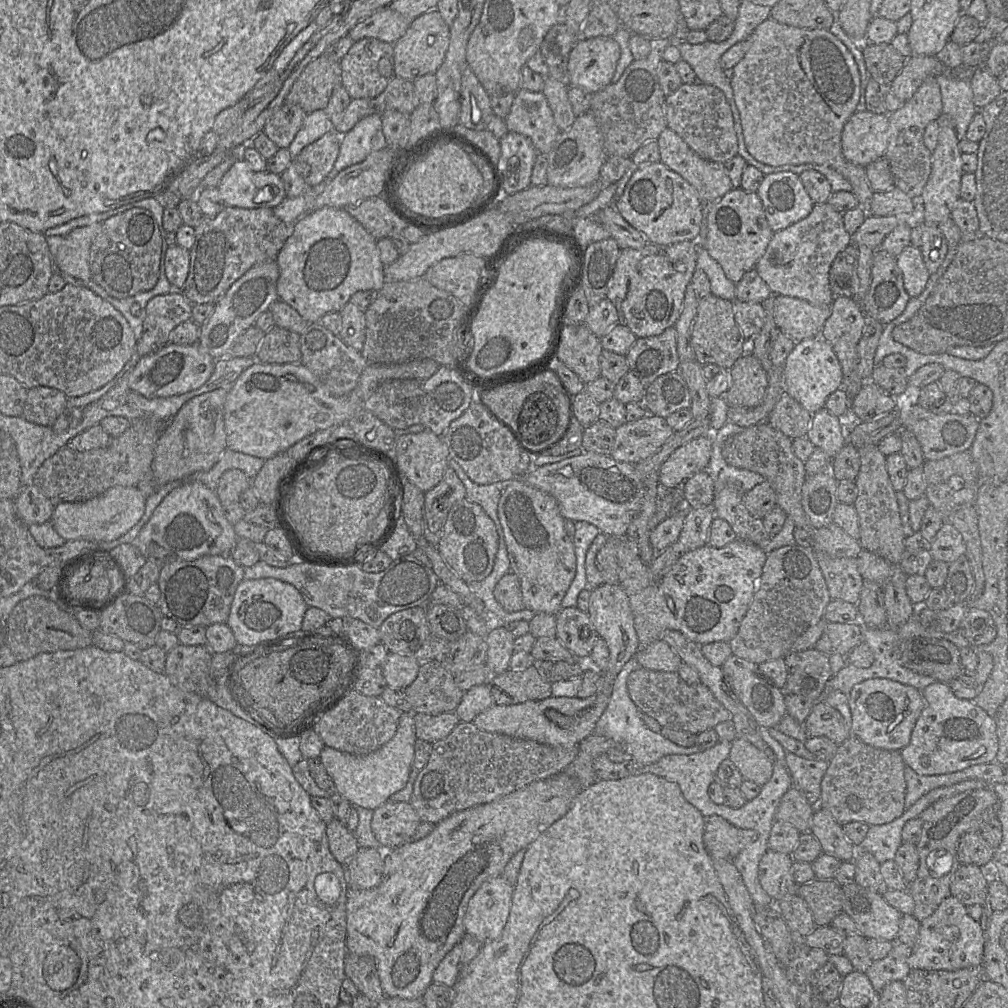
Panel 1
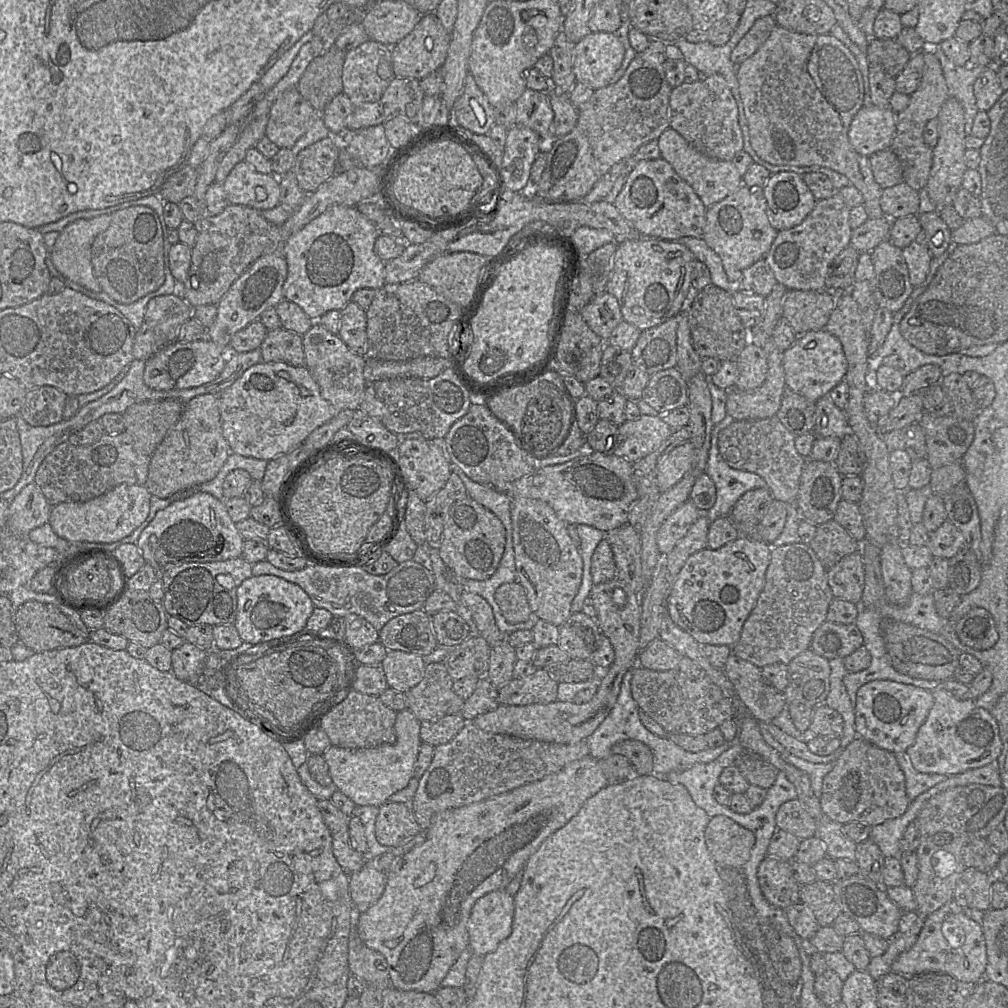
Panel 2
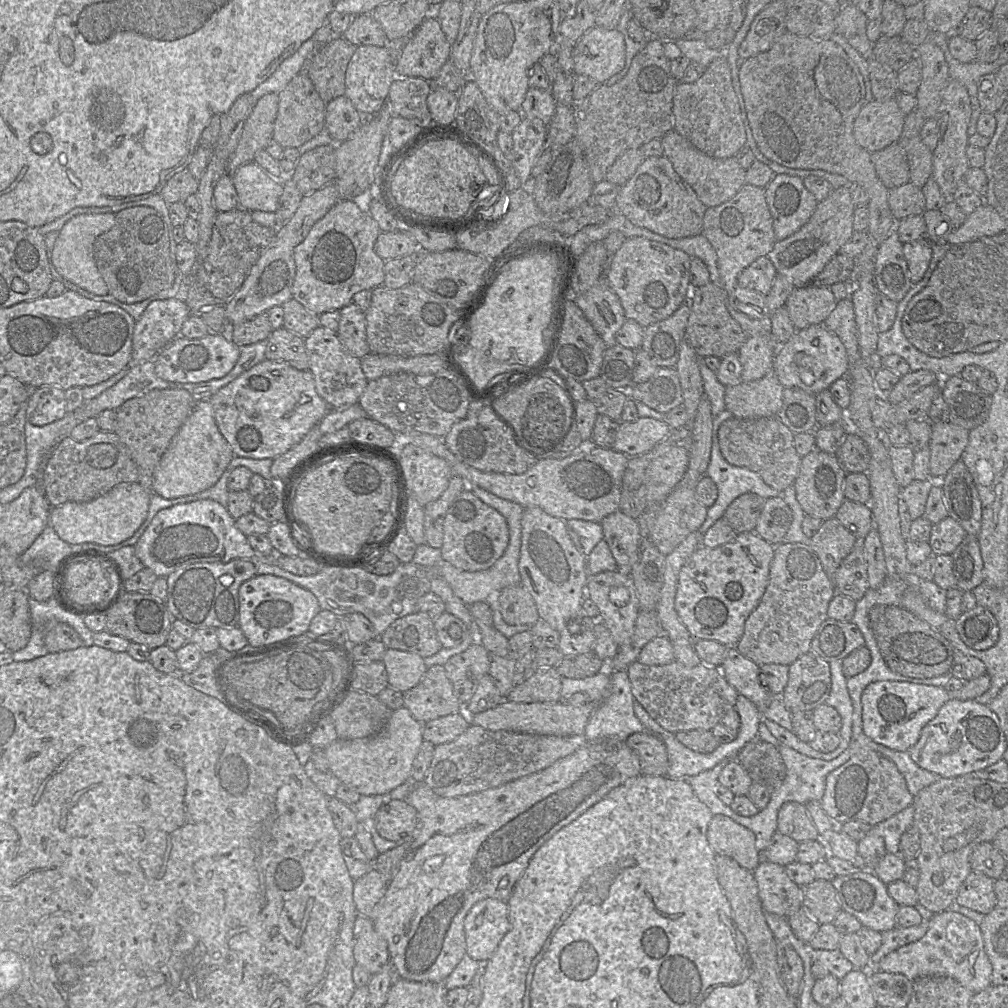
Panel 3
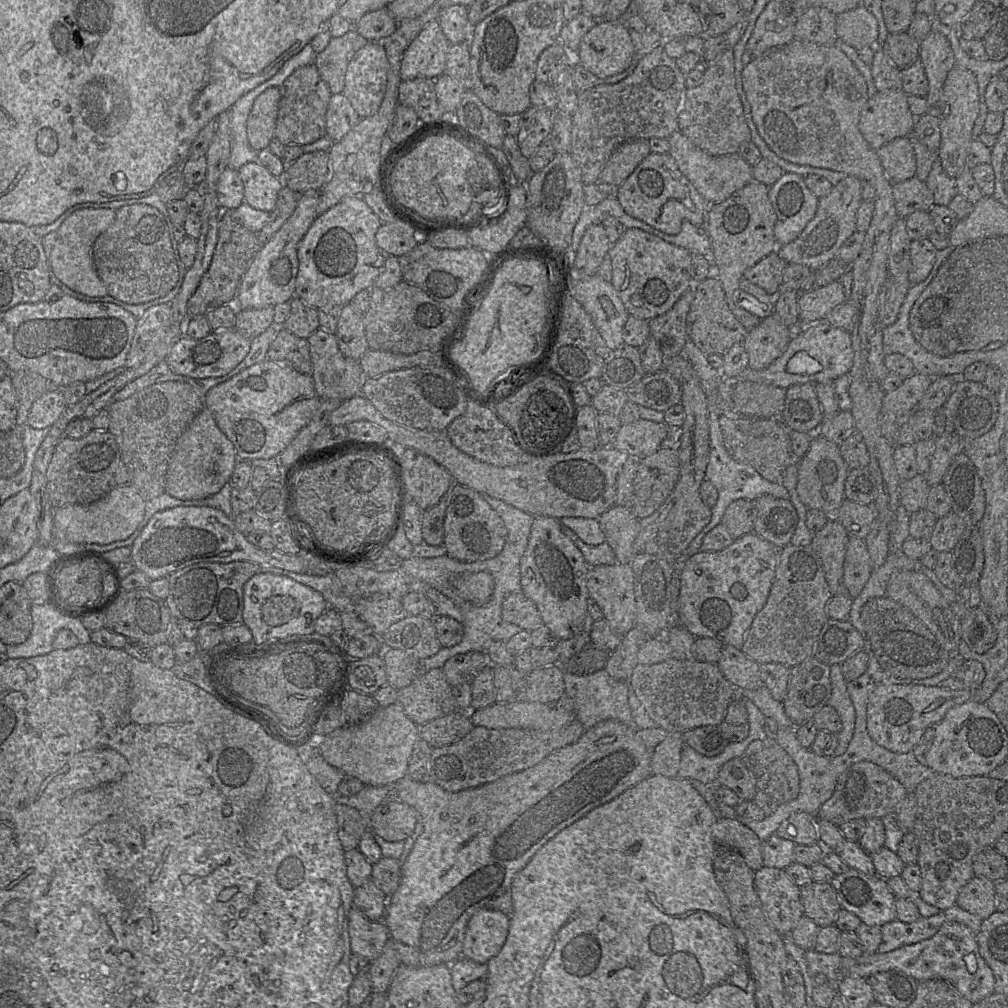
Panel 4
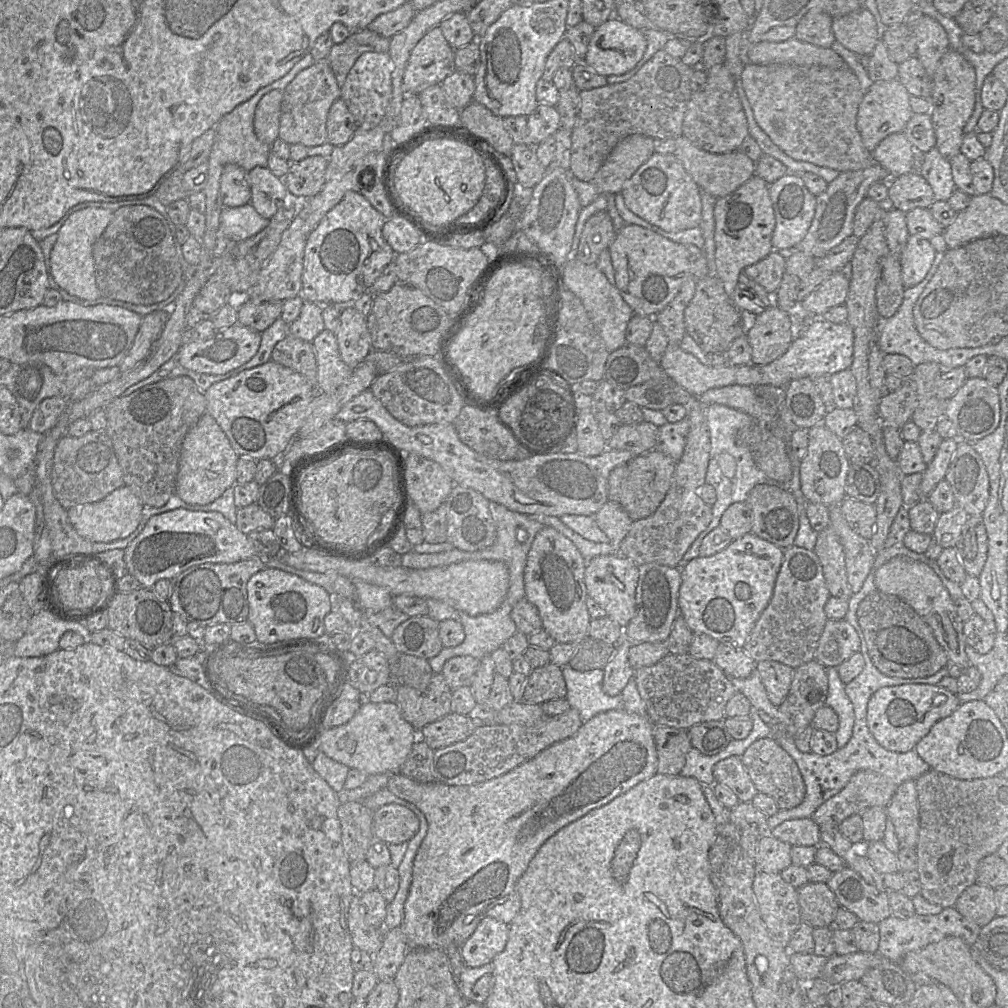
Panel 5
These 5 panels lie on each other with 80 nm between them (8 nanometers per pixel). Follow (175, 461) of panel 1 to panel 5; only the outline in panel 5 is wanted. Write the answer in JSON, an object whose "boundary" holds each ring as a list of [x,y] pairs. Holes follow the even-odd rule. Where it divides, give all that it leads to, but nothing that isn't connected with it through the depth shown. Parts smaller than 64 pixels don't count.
{"boundary":[[[204,413],[187,432],[181,446],[175,495],[190,505],[214,502],[236,483],[236,466],[239,456],[215,419]]]}

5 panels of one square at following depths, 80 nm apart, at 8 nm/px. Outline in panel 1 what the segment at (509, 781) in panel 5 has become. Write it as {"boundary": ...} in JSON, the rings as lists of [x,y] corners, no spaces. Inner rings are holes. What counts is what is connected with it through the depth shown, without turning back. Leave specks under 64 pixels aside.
{"boundary":[[[565,771],[559,772],[546,779],[540,779],[529,785],[503,795],[491,802],[478,804],[473,807],[456,811],[440,822],[424,838],[417,841],[408,841],[401,846],[386,850],[383,855],[383,873],[380,883],[372,889],[357,889],[349,887],[346,900],[346,948],[350,953],[359,956],[370,956],[374,958],[377,973],[380,979],[385,996],[399,997],[402,999],[422,999],[426,989],[432,984],[433,972],[445,955],[457,944],[465,935],[463,925],[467,904],[477,889],[492,878],[501,876],[510,858],[519,850],[533,842],[542,832],[544,832],[555,821],[563,817],[569,810],[574,798],[585,789],[581,782]]]}

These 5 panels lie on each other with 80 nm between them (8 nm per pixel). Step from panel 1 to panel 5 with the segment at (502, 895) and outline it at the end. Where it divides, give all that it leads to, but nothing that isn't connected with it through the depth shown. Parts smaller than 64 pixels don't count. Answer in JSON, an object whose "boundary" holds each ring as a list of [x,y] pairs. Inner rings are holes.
{"boundary":[[[492,917],[483,918],[474,932],[464,942],[461,948],[461,957],[467,967],[481,967],[492,963],[496,955],[504,950],[509,937],[509,926]]]}

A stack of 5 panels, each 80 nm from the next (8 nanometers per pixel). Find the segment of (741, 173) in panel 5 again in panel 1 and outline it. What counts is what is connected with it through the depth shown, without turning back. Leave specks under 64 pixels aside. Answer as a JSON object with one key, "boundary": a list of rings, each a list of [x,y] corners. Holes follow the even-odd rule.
{"boundary":[[[666,127],[660,133],[657,142],[660,152],[660,161],[689,182],[696,189],[703,203],[713,204],[733,189],[724,163],[701,158],[669,127]]]}

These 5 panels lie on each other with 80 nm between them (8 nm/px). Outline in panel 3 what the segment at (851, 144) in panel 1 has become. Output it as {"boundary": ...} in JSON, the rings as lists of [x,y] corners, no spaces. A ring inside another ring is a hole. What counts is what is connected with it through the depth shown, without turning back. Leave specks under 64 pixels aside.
{"boundary":[[[896,97],[887,101],[874,99],[863,106],[854,122],[855,140],[870,153],[880,151],[899,140],[905,116]]]}

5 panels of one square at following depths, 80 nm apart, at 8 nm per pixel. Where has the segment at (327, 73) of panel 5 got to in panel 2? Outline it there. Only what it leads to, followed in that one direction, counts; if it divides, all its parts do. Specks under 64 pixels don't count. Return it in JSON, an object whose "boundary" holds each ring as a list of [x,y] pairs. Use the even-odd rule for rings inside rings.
{"boundary":[[[292,87],[273,103],[265,135],[279,148],[291,149],[318,116],[321,113],[303,98],[297,87]]]}

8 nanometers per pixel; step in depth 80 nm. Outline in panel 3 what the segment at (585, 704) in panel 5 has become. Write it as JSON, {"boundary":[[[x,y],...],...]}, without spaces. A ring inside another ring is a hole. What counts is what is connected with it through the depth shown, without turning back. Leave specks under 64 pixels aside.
{"boundary":[[[603,671],[587,678],[562,678],[561,699],[566,701],[577,692],[584,692],[589,696],[590,703],[594,705],[589,721],[585,727],[584,735],[588,741],[606,739],[625,739],[639,732],[648,732],[646,727],[637,718],[633,703],[635,698],[631,692],[628,671]]]}

